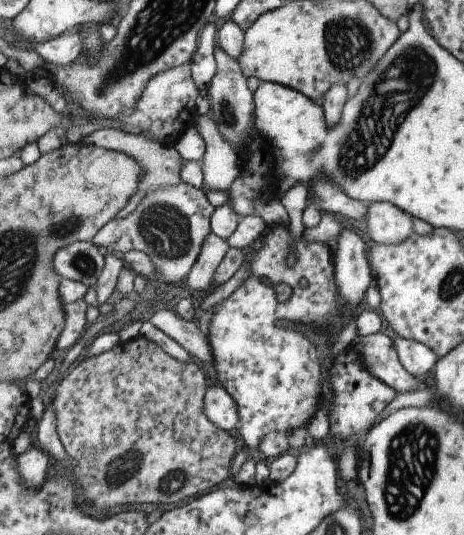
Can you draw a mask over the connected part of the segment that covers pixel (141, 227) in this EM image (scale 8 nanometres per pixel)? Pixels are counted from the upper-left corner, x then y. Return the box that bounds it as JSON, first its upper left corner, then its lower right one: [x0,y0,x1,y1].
[93,181,215,286]

